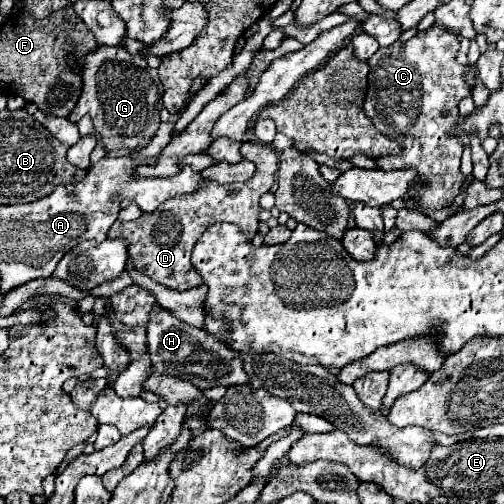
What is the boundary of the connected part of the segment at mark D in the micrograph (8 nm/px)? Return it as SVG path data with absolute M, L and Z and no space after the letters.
M247 141L241 145L241 155L253 161L257 167L257 173L249 181L241 185L221 185L213 179L205 179L205 189L201 189L201 193L189 193L189 197L171 197L165 201L165 205L161 205L161 209L153 213L141 213L139 219L129 223L115 221L107 233L107 239L129 241L129 255L135 269L149 275L153 281L175 291L199 287L201 277L197 277L197 271L191 265L191 251L197 243L197 237L201 237L209 225L227 221L237 225L247 239L253 239L261 211L259 197L271 189L279 169L279 155L271 145Z

